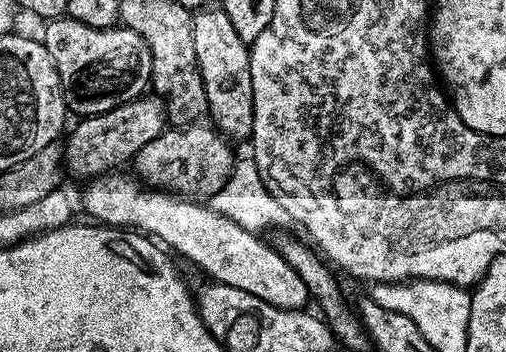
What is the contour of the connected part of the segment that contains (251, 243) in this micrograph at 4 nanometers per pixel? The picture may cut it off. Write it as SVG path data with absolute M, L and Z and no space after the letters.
M113 172L102 174L91 179L88 187L82 190L82 210L89 214L89 219L106 226L117 228L135 228L153 239L159 240L169 251L177 250L184 258L189 258L200 270L205 270L211 281L221 282L230 288L242 288L242 292L250 292L250 296L258 296L258 300L266 300L283 310L302 310L310 302L310 295L302 276L286 264L286 260L276 251L275 245L263 242L259 233L242 228L234 220L222 216L222 212L214 212L211 205L200 200L173 196L163 190L142 188L131 173Z

